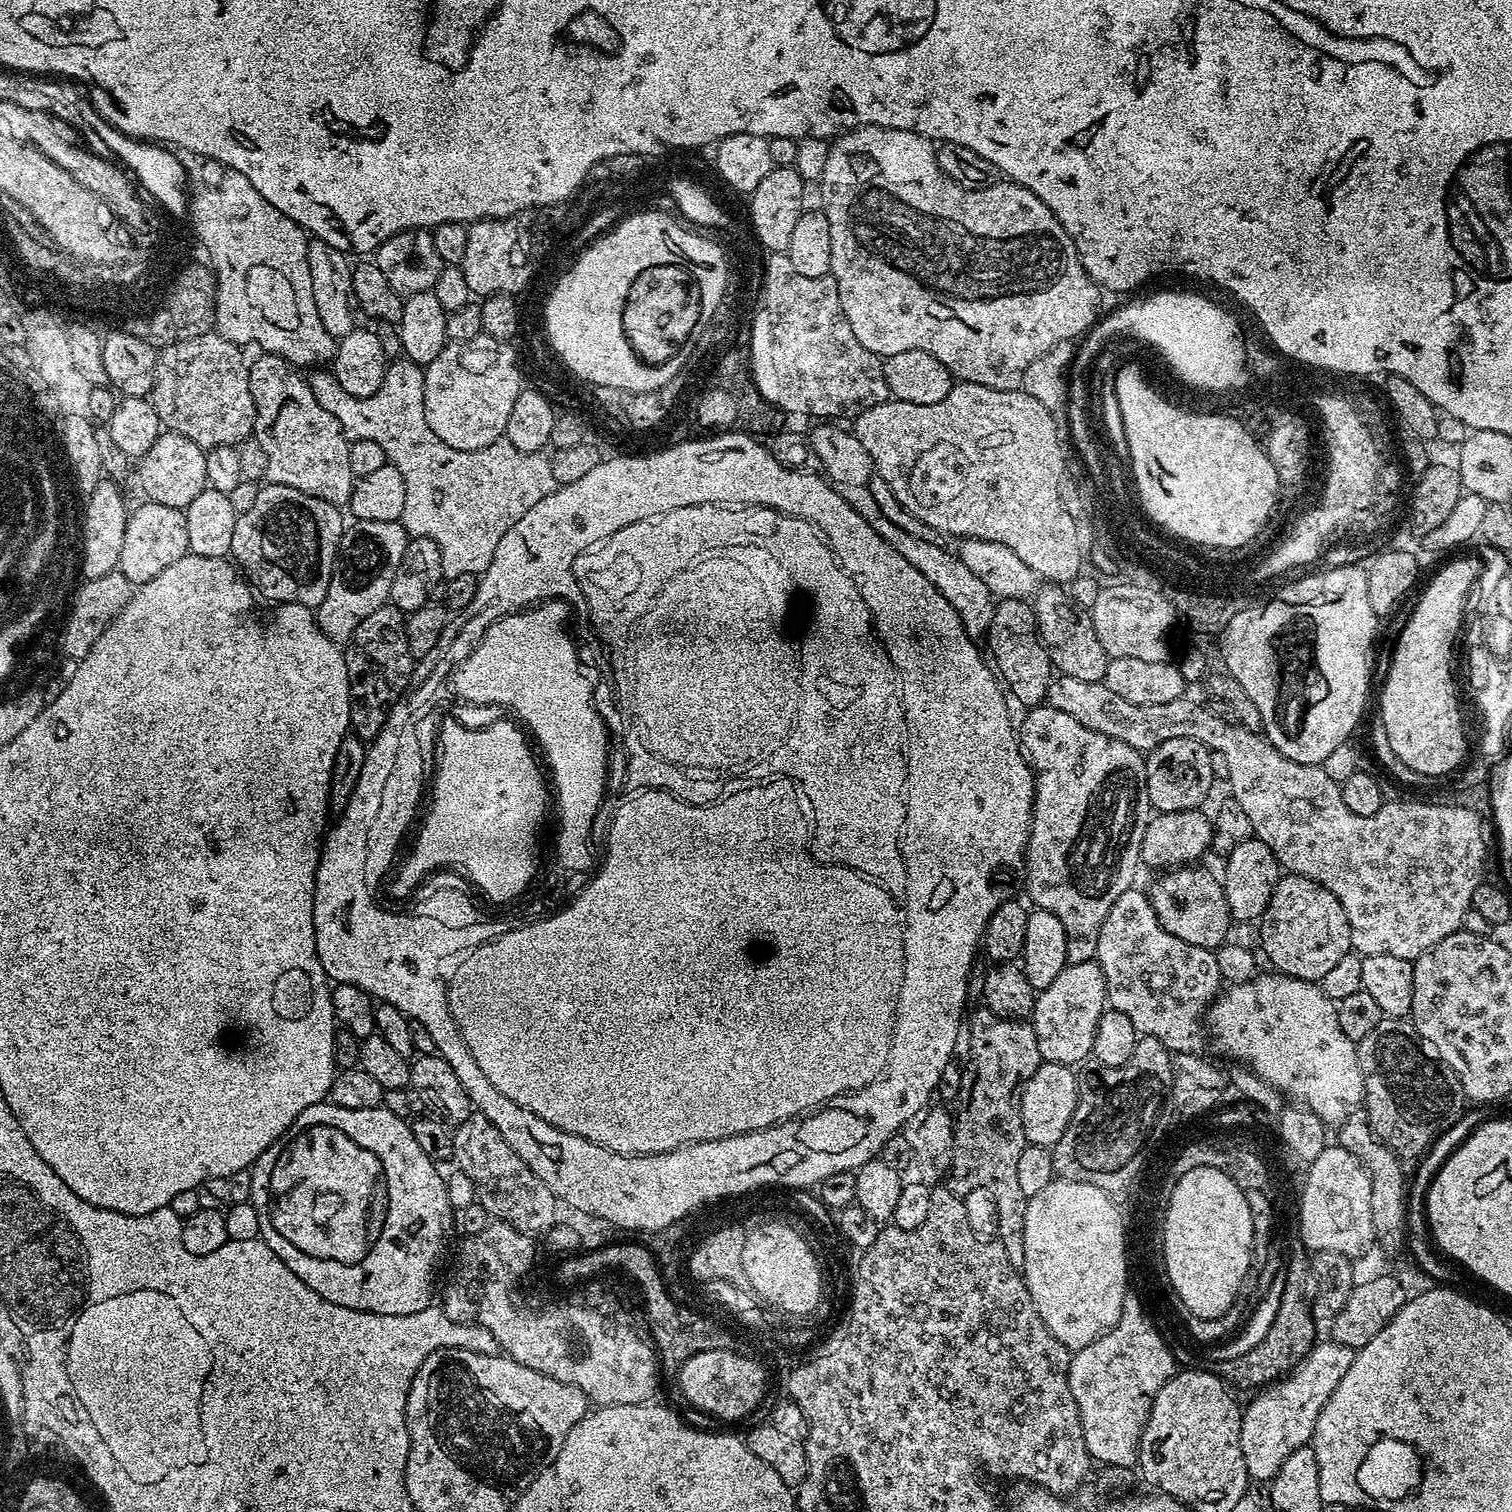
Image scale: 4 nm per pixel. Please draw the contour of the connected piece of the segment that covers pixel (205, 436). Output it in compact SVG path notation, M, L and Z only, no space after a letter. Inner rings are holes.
M211 330L202 336L190 337L165 343L157 355L156 377L150 399L158 414L161 425L169 432L177 432L199 448L230 444L239 446L253 435L256 427L256 407L254 394L250 394L249 365L244 364L241 345L221 336L219 331Z

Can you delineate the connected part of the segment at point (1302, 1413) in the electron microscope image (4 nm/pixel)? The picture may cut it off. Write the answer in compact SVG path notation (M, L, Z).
M1331 1338L1321 1339L1298 1367L1292 1369L1282 1380L1269 1384L1257 1391L1243 1409L1240 1418L1240 1441L1242 1458L1246 1458L1246 1470L1253 1481L1271 1481L1282 1466L1282 1462L1312 1439L1314 1422L1322 1406L1334 1394L1338 1382L1346 1378L1346 1370L1354 1362L1356 1352L1336 1343Z

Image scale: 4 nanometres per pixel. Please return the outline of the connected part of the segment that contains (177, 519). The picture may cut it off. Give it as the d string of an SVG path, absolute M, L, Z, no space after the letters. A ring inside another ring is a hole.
M151 502L143 503L129 511L126 538L122 538L119 570L133 586L150 582L150 578L158 578L158 574L162 574L166 566L174 566L174 562L189 555L184 509Z

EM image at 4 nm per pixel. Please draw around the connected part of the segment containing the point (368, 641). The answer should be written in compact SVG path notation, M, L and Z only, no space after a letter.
M391 604L384 605L358 626L346 646L344 653L352 696L350 726L353 735L365 742L375 740L388 718L389 709L409 687L415 659L406 640L406 620L404 612Z

